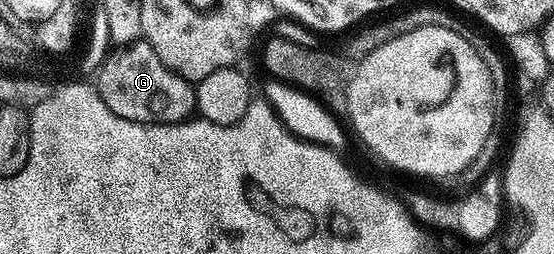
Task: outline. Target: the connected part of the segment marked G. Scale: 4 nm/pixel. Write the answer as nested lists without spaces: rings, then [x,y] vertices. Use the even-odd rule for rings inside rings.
[[[146,41],[116,46],[98,66],[97,74],[99,76],[93,79],[93,86],[101,101],[105,101],[117,117],[138,123],[181,123],[192,118],[187,107],[196,110],[196,88],[193,86],[187,91],[181,76],[165,66]]]

